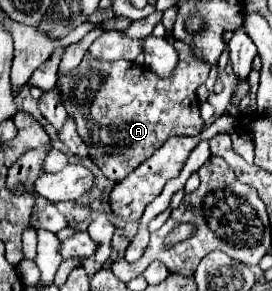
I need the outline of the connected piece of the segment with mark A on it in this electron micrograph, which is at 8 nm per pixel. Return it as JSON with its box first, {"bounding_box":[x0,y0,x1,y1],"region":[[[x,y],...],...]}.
{"bounding_box":[56,44,210,184],"region":[[[176,44],[180,60],[172,78],[160,78],[152,70],[146,70],[146,66],[134,62],[102,62],[90,54],[82,58],[72,76],[58,74],[56,88],[68,116],[74,118],[76,130],[88,146],[90,158],[114,184],[122,182],[170,136],[194,136],[198,134],[198,126],[204,126],[196,88],[206,82],[210,66],[198,62],[186,44]]]}

